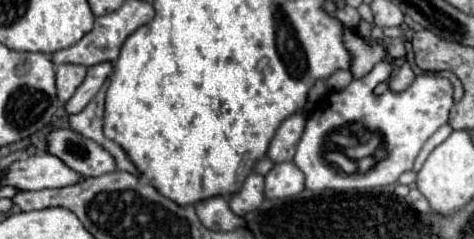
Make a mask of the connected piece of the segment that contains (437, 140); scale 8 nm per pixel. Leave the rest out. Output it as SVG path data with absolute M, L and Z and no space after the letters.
M443 125L435 135L431 135L431 137L429 137L429 141L423 145L421 153L419 153L419 155L417 155L417 159L415 159L415 167L413 167L413 171L419 171L419 169L421 169L421 165L425 163L425 159L429 157L429 153L431 153L437 145L441 145L449 135L451 135L451 127L449 127L449 125Z

